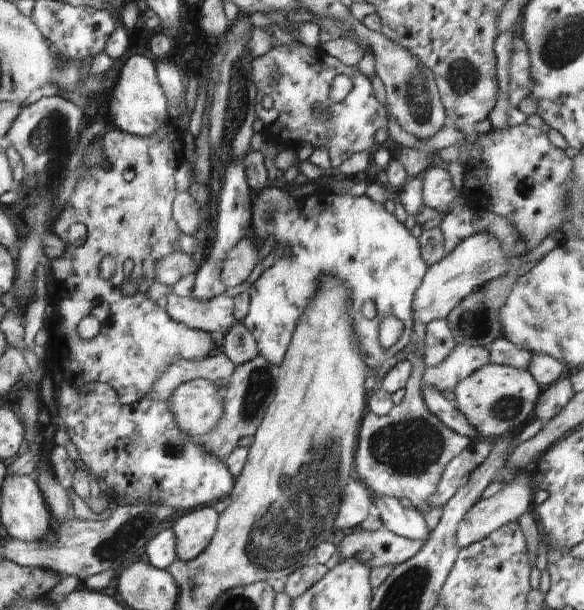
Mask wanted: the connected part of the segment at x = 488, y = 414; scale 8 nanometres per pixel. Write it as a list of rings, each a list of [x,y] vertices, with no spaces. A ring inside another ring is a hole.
[[[490,362],[461,380],[454,388],[454,398],[456,407],[464,414],[464,418],[478,430],[479,438],[494,440],[531,421],[530,414],[535,409],[542,389],[528,369],[520,370]]]

